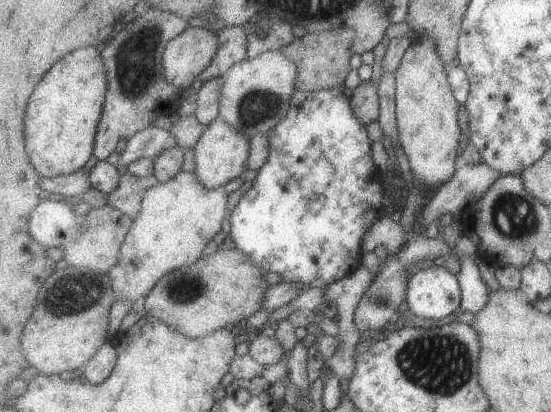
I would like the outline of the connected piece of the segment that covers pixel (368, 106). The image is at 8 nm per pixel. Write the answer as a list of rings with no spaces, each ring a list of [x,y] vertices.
[[[361,81],[352,90],[348,98],[351,110],[357,120],[365,126],[373,120],[377,120],[379,114],[378,94],[375,84],[369,81]]]

